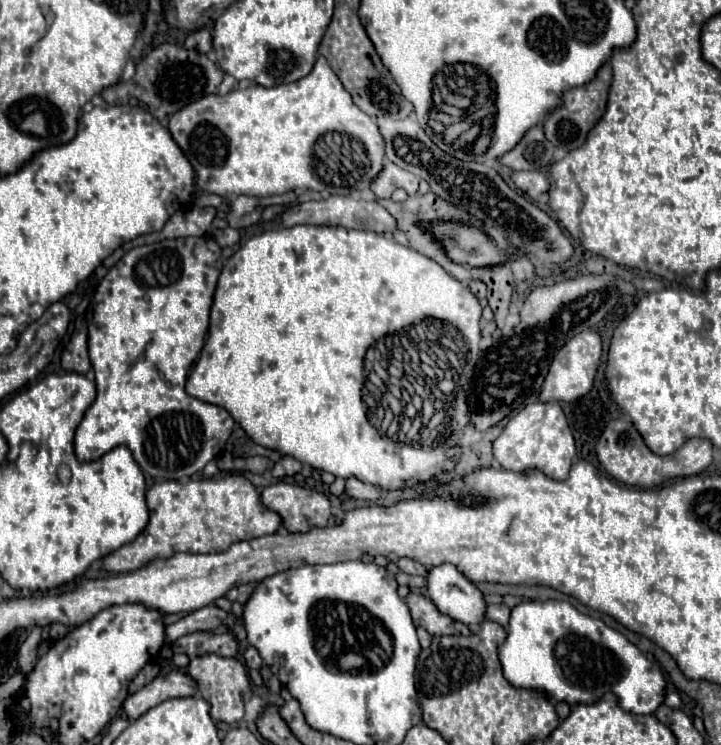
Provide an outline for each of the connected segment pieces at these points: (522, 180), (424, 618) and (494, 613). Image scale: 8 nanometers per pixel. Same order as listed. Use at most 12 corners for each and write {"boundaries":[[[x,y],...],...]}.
{"boundaries":[[[513,172],[511,180],[533,200],[549,190],[541,172]],[[409,592],[413,624],[431,636],[471,634],[441,614],[425,596]],[[487,604],[485,618],[507,628],[509,606]]]}

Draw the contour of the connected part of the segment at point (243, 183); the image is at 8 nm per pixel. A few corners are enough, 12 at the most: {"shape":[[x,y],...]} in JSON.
{"shape":[[323,56],[169,132],[197,188],[347,196],[385,156]]}

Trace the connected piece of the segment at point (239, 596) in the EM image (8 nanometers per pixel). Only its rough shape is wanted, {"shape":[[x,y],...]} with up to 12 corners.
{"shape":[[257,584],[235,586],[225,594],[231,602],[247,602]]}

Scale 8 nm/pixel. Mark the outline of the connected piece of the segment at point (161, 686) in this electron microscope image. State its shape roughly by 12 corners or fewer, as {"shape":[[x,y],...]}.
{"shape":[[181,670],[159,674],[129,694],[125,716],[133,722],[149,708],[193,696],[195,682]]}

